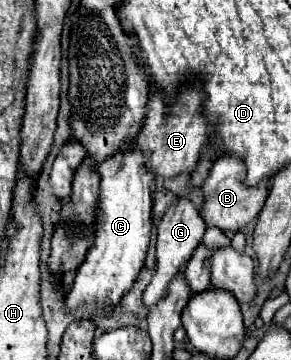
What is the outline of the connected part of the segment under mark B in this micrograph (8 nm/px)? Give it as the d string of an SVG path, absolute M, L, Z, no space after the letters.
M219 156L211 170L209 176L205 178L201 192L203 192L203 210L201 210L201 218L205 220L207 226L215 226L223 232L239 232L241 228L245 228L251 220L257 218L257 214L261 212L263 204L265 204L265 196L267 196L267 186L269 182L263 180L259 186L249 188L245 186L241 180L245 178L245 164L235 158L235 156Z

